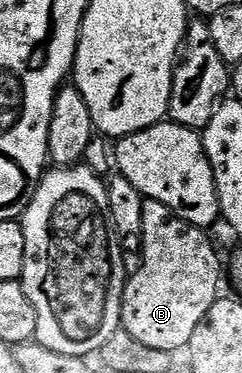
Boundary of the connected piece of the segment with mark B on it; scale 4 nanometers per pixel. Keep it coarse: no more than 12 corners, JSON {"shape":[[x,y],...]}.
{"shape":[[144,199],[122,331],[186,349],[221,296],[212,237]]}

